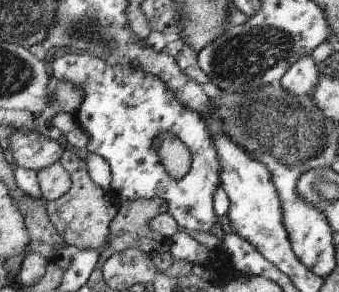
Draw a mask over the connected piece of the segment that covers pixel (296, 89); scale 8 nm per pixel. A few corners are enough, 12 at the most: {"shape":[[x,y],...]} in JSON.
{"shape":[[300,56],[281,78],[288,94],[312,96],[321,66]]}

